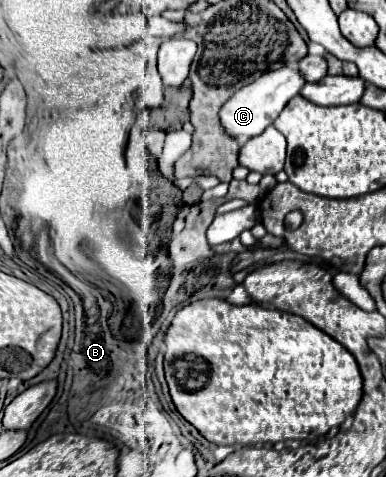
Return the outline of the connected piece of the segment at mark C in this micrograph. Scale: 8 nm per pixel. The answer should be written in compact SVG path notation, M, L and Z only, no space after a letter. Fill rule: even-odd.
M280 67L276 71L262 73L256 81L236 91L220 109L220 125L226 131L226 135L246 143L248 139L264 133L268 125L274 123L274 119L280 115L280 111L286 107L286 103L300 93L304 85L304 79L300 79L300 73L296 67Z

